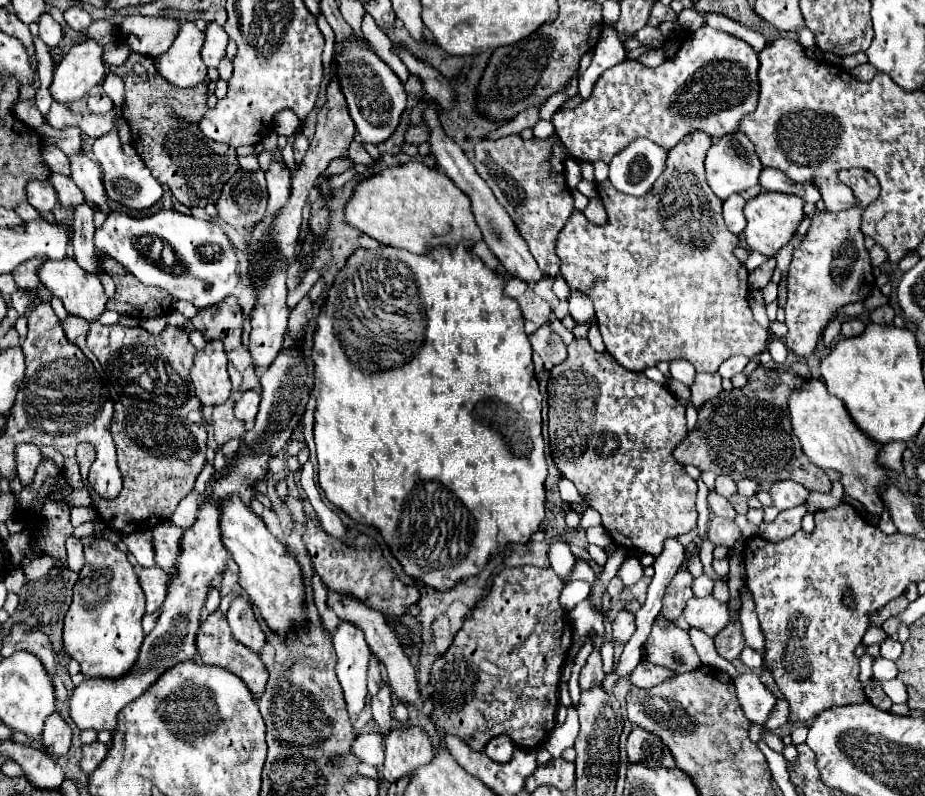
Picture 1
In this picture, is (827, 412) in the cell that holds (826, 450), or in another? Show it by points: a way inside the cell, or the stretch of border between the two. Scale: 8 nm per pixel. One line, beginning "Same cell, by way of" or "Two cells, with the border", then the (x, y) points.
Same cell, by way of (828, 431)

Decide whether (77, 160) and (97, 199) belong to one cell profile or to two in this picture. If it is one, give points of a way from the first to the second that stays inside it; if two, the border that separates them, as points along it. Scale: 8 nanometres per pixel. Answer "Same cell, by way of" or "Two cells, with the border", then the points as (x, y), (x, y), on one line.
Same cell, by way of (87, 166), (96, 193)

